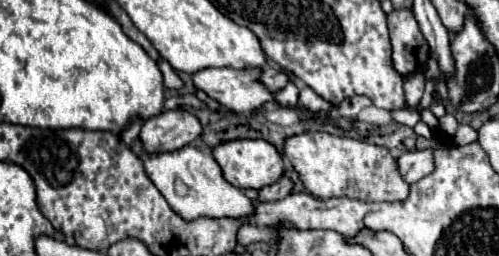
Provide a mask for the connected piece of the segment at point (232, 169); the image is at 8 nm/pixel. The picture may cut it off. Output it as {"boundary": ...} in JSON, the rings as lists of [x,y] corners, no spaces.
{"boundary":[[[234,139],[218,143],[212,149],[212,157],[220,165],[224,179],[238,189],[262,189],[272,185],[284,173],[284,161],[280,153],[264,139]]]}

